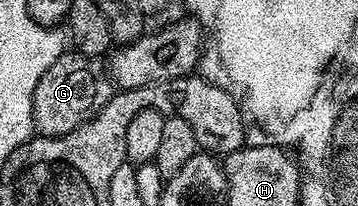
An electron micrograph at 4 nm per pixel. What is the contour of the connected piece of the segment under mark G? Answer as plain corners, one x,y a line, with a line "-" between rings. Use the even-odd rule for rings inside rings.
77,50
63,52
40,78
34,91
34,127
42,136
63,136
98,115
116,91
107,65

